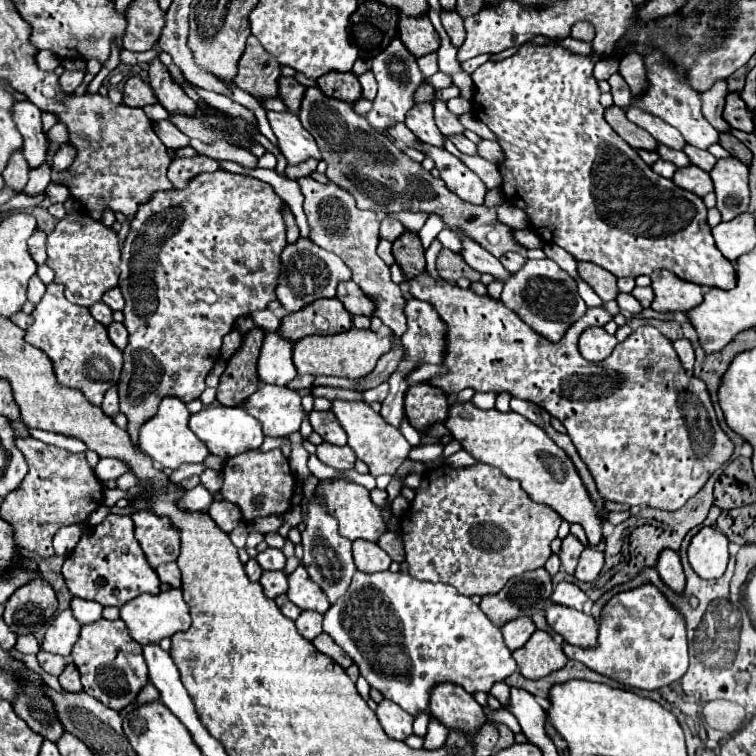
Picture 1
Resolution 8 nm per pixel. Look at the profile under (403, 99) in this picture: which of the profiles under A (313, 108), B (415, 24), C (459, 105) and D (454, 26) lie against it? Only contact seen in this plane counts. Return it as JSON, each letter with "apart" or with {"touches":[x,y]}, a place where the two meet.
{"A":{"touches":[372,126]},"B":{"touches":[406,48]},"C":"apart","D":"apart"}

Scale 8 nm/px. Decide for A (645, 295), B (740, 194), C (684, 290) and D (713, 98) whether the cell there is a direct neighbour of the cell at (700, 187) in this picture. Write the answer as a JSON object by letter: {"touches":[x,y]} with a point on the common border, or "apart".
{"A":"apart","B":{"touches":[712,181]},"C":"apart","D":"apart"}

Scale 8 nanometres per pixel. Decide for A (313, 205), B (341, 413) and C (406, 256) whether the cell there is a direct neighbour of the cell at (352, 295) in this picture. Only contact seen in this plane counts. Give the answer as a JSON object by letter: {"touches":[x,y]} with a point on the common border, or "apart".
{"A":{"touches":[365,294]},"B":"apart","C":"apart"}

